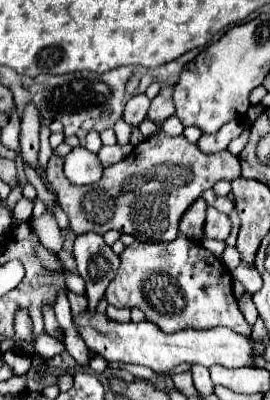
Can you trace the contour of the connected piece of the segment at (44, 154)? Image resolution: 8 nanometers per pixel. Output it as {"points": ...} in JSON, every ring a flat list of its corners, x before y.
{"points":[[41,126,41,150,39,150,39,162,43,168,47,168,47,162,51,158,51,146,49,146,49,128]]}

